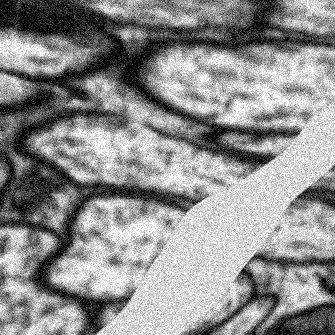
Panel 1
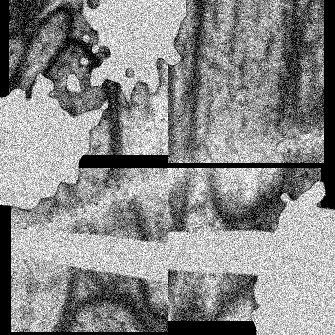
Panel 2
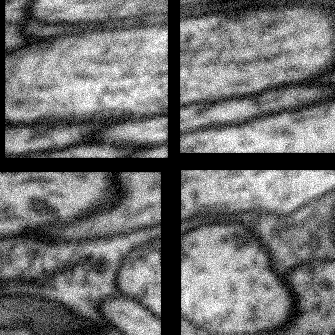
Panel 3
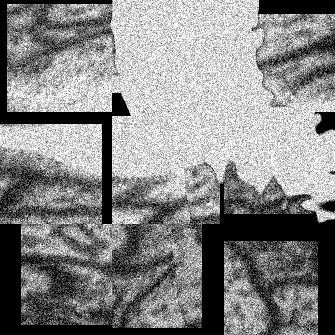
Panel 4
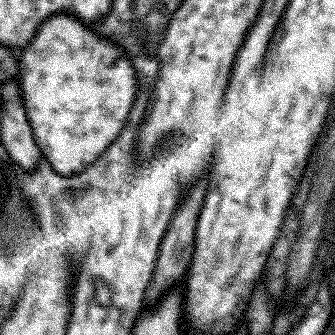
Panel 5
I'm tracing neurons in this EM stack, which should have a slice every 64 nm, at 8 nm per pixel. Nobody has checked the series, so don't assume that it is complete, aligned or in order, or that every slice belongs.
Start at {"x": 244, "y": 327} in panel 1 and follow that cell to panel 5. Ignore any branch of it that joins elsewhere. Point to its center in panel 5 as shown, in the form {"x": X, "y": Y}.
{"x": 15, "y": 132}

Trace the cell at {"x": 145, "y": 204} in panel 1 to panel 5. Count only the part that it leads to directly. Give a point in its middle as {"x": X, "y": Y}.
{"x": 76, "y": 87}

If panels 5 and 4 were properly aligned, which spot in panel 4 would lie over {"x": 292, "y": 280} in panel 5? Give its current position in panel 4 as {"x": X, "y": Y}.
{"x": 90, "y": 9}

